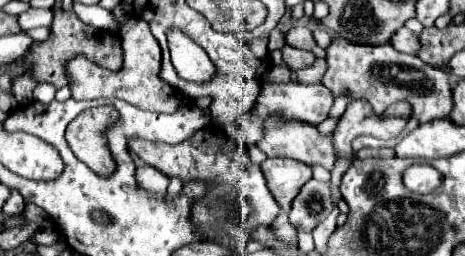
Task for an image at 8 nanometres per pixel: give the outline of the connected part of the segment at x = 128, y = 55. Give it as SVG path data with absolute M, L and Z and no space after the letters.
M139 17L129 18L121 27L119 35L122 38L123 49L123 67L119 71L109 71L93 61L89 61L85 55L75 55L73 59L69 59L65 63L65 75L69 79L69 89L71 89L71 97L77 99L77 101L83 101L83 99L101 99L101 97L117 97L117 99L123 99L139 109L145 109L145 111L161 111L161 113L175 113L181 105L185 105L189 99L185 95L181 95L177 89L173 89L169 83L165 83L159 73L161 73L161 47L157 43L157 39L153 37L149 25L138 19Z

